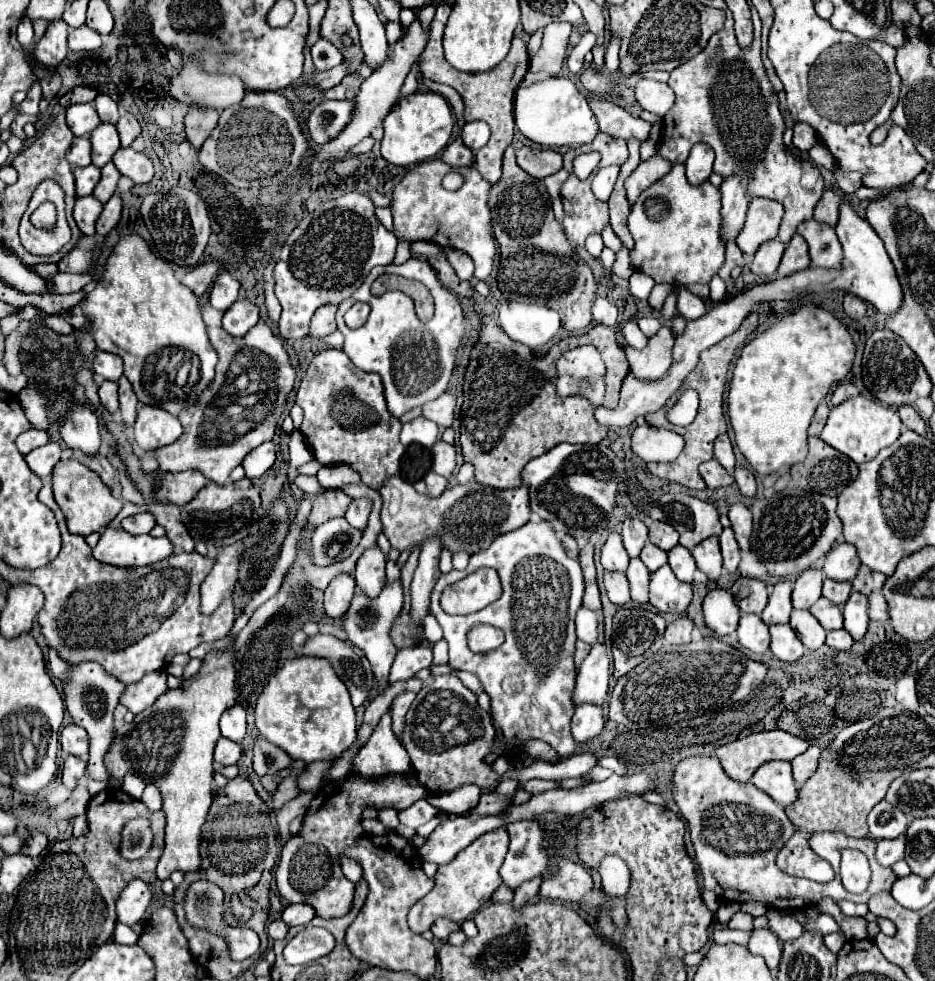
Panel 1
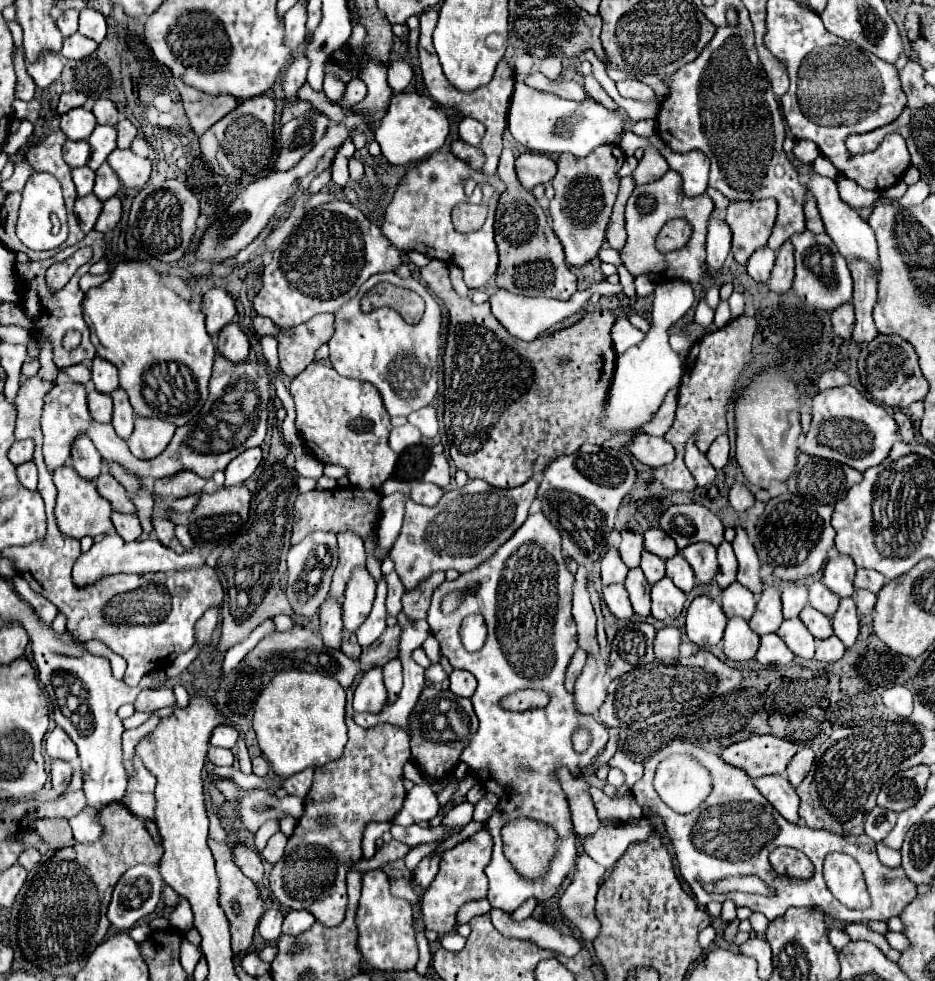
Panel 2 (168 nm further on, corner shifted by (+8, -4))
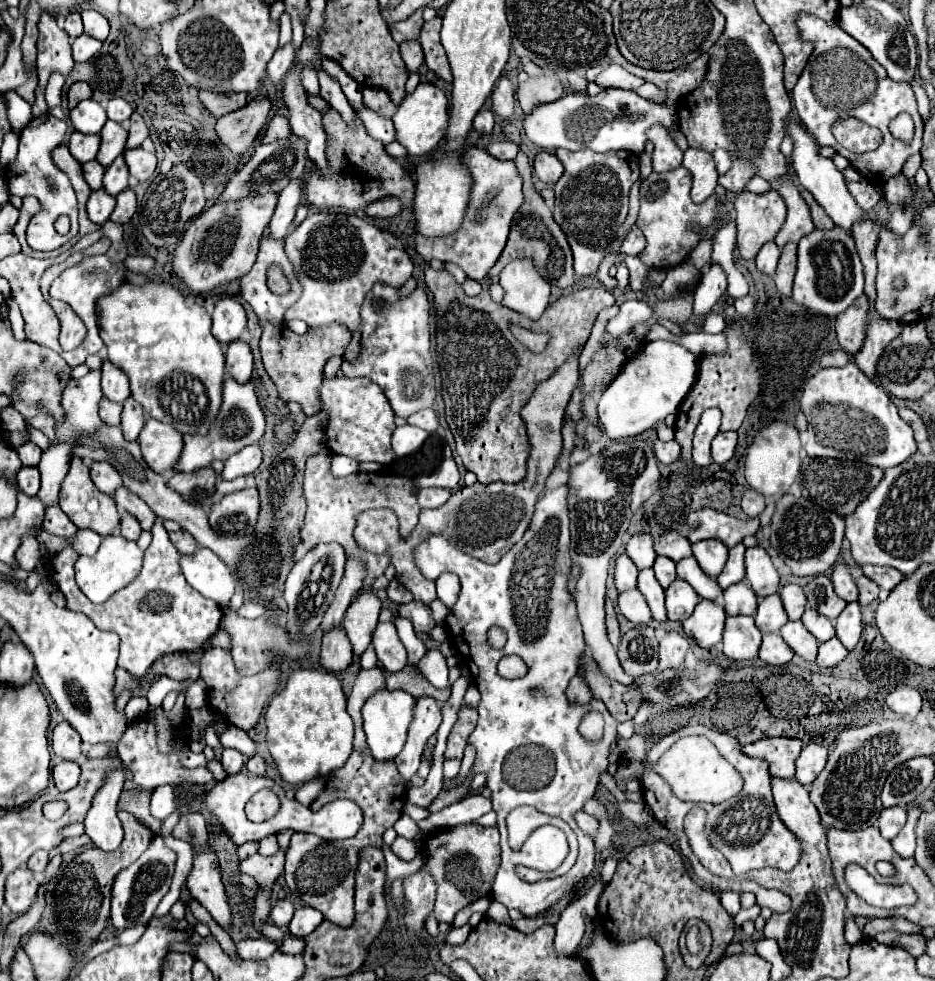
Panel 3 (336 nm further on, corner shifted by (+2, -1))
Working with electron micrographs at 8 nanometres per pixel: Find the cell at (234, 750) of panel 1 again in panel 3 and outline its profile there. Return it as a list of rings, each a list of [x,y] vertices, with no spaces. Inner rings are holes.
[[[223,749],[223,755],[221,755],[221,765],[223,769],[227,771],[227,775],[233,775],[233,773],[239,773],[241,767],[243,767],[245,759],[239,751],[235,749]]]

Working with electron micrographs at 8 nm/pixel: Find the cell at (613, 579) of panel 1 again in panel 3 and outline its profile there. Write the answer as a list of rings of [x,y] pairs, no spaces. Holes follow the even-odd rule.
[[[637,589],[619,593],[619,609],[635,625],[647,625],[651,621],[651,611],[645,603],[645,597]]]

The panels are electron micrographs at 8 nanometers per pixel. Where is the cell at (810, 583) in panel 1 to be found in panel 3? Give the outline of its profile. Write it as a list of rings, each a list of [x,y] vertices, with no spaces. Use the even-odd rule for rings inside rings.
[[[785,585],[781,589],[781,599],[783,599],[783,605],[785,605],[789,619],[799,621],[803,611],[805,611],[805,603],[807,603],[803,589],[799,585]]]

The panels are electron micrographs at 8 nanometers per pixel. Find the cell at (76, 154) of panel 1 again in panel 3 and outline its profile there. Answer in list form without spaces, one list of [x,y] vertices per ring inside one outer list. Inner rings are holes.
[[[75,131],[69,137],[69,151],[79,163],[87,163],[87,161],[95,159],[99,143],[101,143],[99,135],[85,135],[85,133]]]

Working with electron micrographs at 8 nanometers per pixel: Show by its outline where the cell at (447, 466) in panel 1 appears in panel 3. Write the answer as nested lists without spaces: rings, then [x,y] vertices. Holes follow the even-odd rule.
[[[445,459],[439,469],[427,477],[419,477],[415,479],[415,487],[423,489],[423,487],[443,487],[443,489],[449,489],[453,491],[459,483],[459,471],[457,471],[457,465],[453,459]]]

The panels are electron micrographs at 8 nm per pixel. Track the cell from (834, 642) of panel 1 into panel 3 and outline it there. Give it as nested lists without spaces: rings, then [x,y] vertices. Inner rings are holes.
[[[837,637],[825,641],[819,645],[819,655],[817,655],[817,665],[819,667],[833,667],[839,661],[843,661],[847,657],[847,649],[841,645],[841,641]]]

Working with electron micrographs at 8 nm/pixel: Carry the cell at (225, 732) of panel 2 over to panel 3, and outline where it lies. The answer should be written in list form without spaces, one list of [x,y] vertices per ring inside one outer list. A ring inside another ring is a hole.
[[[229,725],[221,735],[219,735],[219,741],[223,747],[231,747],[231,749],[237,749],[241,751],[243,755],[251,757],[255,755],[255,741],[243,731],[243,729],[237,729],[233,725]]]

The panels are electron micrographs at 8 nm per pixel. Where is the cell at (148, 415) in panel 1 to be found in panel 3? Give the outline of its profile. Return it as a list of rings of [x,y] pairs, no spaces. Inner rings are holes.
[[[147,419],[143,431],[139,433],[139,445],[143,459],[155,473],[167,473],[175,463],[183,447],[183,435],[167,423],[157,419]]]

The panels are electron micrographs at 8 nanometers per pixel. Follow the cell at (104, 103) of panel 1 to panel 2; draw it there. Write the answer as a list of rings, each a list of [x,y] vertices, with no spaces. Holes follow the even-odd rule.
[[[101,98],[101,100],[95,102],[95,106],[93,106],[93,114],[95,114],[95,118],[97,118],[99,124],[115,126],[115,124],[119,122],[119,112],[117,112],[115,102],[105,100],[105,98]]]

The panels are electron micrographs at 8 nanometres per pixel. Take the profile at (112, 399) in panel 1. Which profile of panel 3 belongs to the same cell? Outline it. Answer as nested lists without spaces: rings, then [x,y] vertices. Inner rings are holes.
[[[103,397],[99,401],[99,417],[107,425],[119,425],[119,421],[121,421],[121,405],[115,403],[115,401],[109,401],[107,397]]]

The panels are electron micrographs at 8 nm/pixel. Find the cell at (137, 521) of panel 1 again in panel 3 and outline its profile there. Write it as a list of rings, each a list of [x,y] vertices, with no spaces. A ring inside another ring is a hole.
[[[131,513],[121,515],[121,535],[129,541],[137,541],[141,535],[141,525]]]

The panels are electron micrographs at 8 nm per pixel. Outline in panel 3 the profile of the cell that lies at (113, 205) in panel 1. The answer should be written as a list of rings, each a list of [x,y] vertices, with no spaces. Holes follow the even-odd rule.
[[[125,189],[125,191],[121,191],[117,195],[117,205],[115,205],[115,209],[113,209],[113,213],[111,213],[109,219],[113,223],[127,223],[133,217],[135,209],[137,209],[135,193],[131,189]]]

